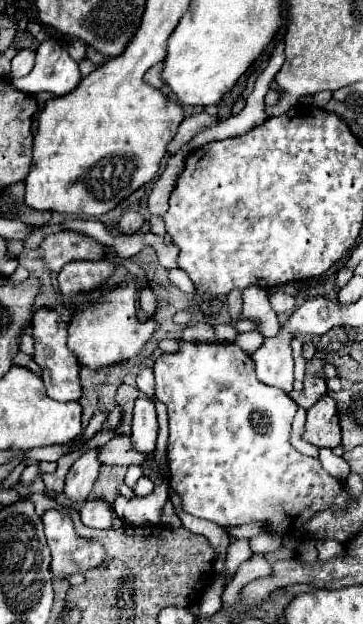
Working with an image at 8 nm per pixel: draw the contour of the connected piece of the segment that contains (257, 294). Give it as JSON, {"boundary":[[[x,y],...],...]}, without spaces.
{"boundary":[[[248,286],[242,290],[242,314],[246,318],[260,320],[261,333],[264,338],[274,337],[280,330],[276,314],[266,298],[266,290],[262,290],[262,288]]]}

